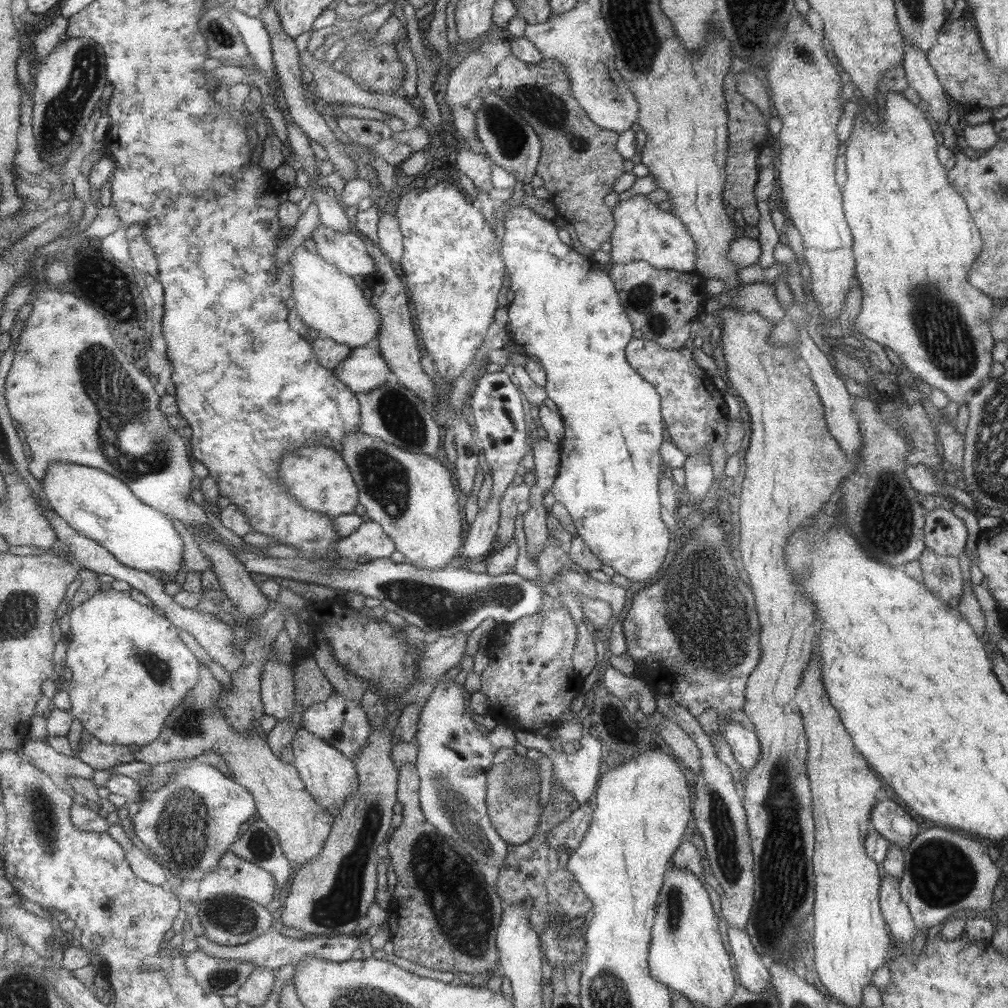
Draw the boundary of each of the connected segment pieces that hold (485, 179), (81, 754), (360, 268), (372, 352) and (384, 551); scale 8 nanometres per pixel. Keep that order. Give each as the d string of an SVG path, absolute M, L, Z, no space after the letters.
M458 150L455 158L455 168L460 174L471 180L471 184L481 192L489 192L492 189L490 181L490 164L492 162L477 152Z
M91 733L83 734L78 746L78 757L95 770L111 770L118 764L129 764L136 760L135 753L125 745L105 744Z
M319 225L310 238L315 244L317 254L324 257L329 264L336 265L341 272L349 276L358 274L365 277L376 271L362 238L355 231L339 233Z
M361 346L353 348L348 357L331 371L355 394L371 392L383 386L384 382L391 377L385 363L377 349Z
M364 518L353 532L332 543L330 551L350 560L385 559L394 551L394 542L383 534L382 528L376 522Z

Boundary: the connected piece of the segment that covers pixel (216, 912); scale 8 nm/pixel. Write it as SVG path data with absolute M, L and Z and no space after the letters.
M220 894L205 901L199 900L197 916L205 928L205 934L211 940L227 946L247 944L262 934L267 934L278 924L277 913L273 913L268 907L261 906L257 902L235 894Z

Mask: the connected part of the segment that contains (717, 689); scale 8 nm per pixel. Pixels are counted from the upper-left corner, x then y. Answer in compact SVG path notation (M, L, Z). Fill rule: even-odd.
M715 511L705 516L701 526L687 534L681 542L681 548L675 550L675 556L665 574L657 582L638 590L628 601L621 617L625 652L617 665L628 674L632 672L632 676L638 677L639 672L644 674L641 679L654 696L669 697L669 701L673 701L679 709L687 711L695 719L705 709L713 709L721 720L729 718L746 723L742 716L744 691L747 690L749 675L760 662L760 622L755 612L751 588L739 580L718 520Z

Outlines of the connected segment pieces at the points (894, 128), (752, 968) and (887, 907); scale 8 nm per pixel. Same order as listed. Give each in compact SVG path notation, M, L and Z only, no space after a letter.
M887 91L887 93L880 96L879 104L881 107L881 111L878 114L878 117L881 118L880 128L872 128L866 120L860 122L855 120L851 134L842 144L844 147L843 156L845 156L846 178L842 180L841 194L844 196L845 220L848 221L849 229L852 230L853 256L856 257L857 265L856 279L862 294L860 311L856 316L855 322L851 324L850 333L861 339L872 340L879 346L895 352L899 361L905 365L905 368L915 378L919 378L921 382L929 384L931 388L943 391L948 401L965 405L967 404L967 399L971 398L981 384L990 376L991 362L993 362L993 358L991 358L993 338L989 334L990 326L985 325L985 322L990 324L990 320L992 320L993 304L985 296L985 293L982 293L980 289L973 288L973 285L970 285L967 281L969 271L980 255L983 241L971 214L968 213L965 200L948 182L948 176L945 176L945 168L935 158L935 146L938 146L940 142L935 142L933 130L929 128L929 122L923 118L923 112L919 112L917 106L909 104L900 92Z
M725 927L727 942L737 969L738 983L750 993L760 993L771 987L766 961L755 952L744 929Z
M885 875L880 886L880 907L897 947L902 947L916 934L916 927L908 905L901 900L899 884L897 877Z

